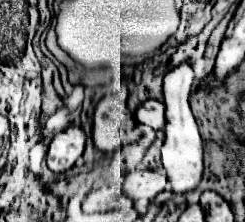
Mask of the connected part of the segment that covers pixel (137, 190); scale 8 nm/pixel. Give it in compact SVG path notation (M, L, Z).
M135 170L131 176L131 184L127 188L127 194L131 194L131 200L151 200L155 194L165 190L165 176L161 172L153 170Z

